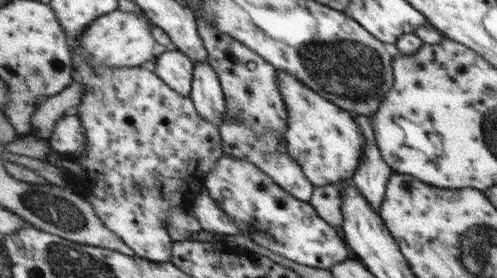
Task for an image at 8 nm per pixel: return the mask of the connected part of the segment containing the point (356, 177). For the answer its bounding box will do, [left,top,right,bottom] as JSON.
[351,115,391,215]

